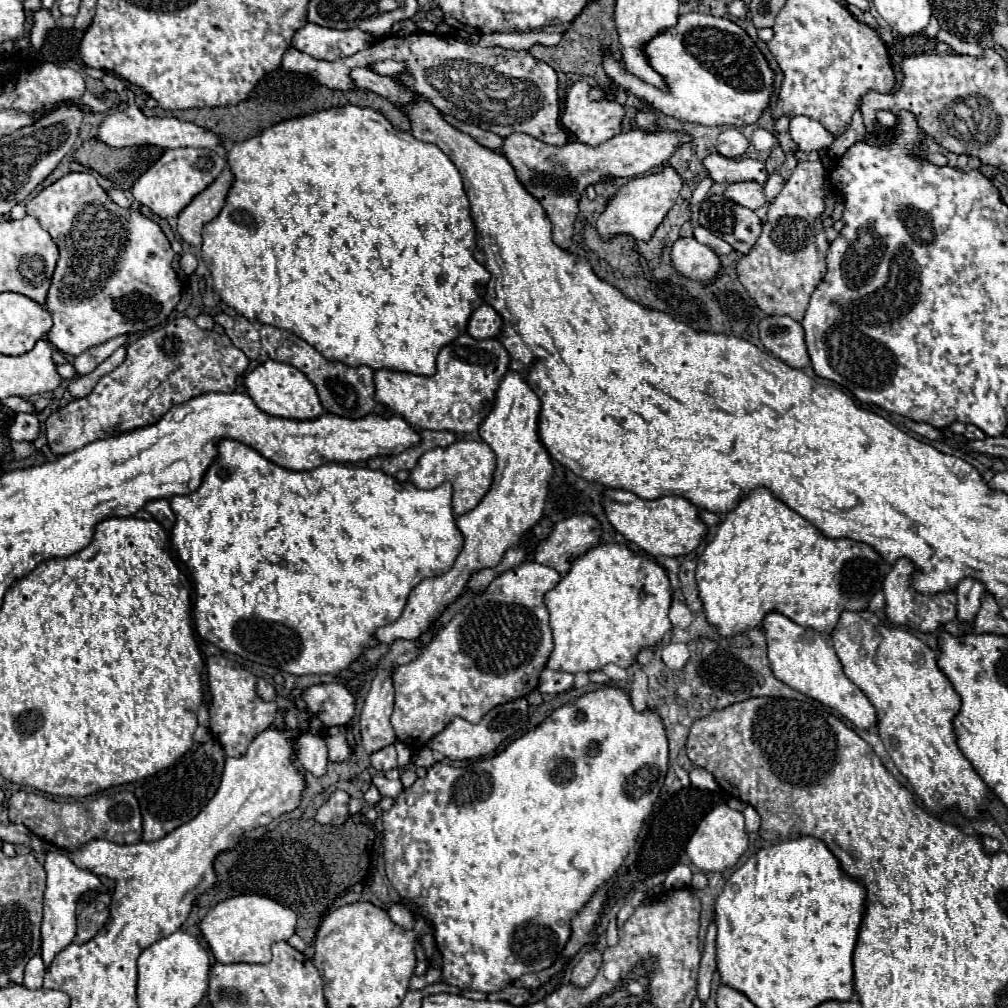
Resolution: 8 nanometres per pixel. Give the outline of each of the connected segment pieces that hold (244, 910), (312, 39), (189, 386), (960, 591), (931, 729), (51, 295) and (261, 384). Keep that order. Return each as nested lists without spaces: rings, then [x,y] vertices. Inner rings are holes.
[[[237,895],[215,905],[201,921],[201,933],[207,939],[219,963],[269,963],[271,945],[289,941],[297,929],[297,913],[265,895]]]
[[[315,23],[303,25],[295,37],[293,47],[325,61],[335,61],[341,57],[355,55],[361,49],[367,49],[373,43],[373,35],[367,35],[367,31],[349,29],[349,31],[337,31],[319,27]]]
[[[187,317],[175,319],[131,341],[125,361],[115,371],[101,377],[87,397],[73,399],[65,407],[53,411],[45,421],[47,445],[55,455],[67,455],[85,447],[91,439],[107,439],[115,433],[133,431],[135,427],[149,427],[173,405],[185,403],[187,399],[209,391],[235,391],[237,379],[247,367],[249,359],[227,335],[203,331]]]
[[[965,577],[957,585],[957,617],[961,621],[971,621],[981,605],[981,597],[985,593],[985,587],[979,579]]]
[[[869,609],[843,611],[831,641],[845,675],[873,703],[877,711],[875,727],[887,753],[925,807],[941,813],[957,805],[965,817],[977,817],[987,803],[987,785],[955,743],[951,723],[961,701],[937,667],[937,653],[913,633],[881,623]]]
[[[69,173],[45,187],[27,203],[27,213],[39,221],[61,249],[45,301],[45,307],[53,317],[47,341],[59,351],[77,357],[85,349],[101,345],[113,337],[143,333],[167,321],[181,299],[181,281],[171,265],[175,253],[155,221],[143,217],[139,211],[117,207],[89,173]]]
[[[269,359],[245,377],[245,387],[247,387],[249,397],[255,401],[255,405],[273,417],[315,419],[323,413],[323,405],[319,401],[319,395],[317,395],[313,383],[293,365],[285,365],[285,363]]]

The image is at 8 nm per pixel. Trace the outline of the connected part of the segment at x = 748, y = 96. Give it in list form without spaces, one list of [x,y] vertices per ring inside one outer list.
[[[703,13],[679,15],[675,27],[647,41],[645,57],[663,77],[667,89],[643,83],[639,77],[631,75],[623,59],[615,59],[611,51],[603,51],[603,69],[611,79],[611,87],[643,99],[663,115],[701,125],[743,127],[755,123],[769,105],[773,71],[749,35],[727,17]]]

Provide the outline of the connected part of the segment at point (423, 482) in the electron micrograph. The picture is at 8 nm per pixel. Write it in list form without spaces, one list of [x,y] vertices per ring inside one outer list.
[[[455,441],[449,447],[435,447],[431,451],[425,451],[419,457],[415,471],[411,471],[411,481],[419,489],[435,489],[441,483],[449,481],[453,485],[453,511],[455,515],[463,515],[471,511],[489,491],[493,471],[495,471],[495,455],[487,443]]]

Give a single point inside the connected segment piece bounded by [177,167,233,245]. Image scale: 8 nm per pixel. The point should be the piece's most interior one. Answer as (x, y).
(206, 206)

